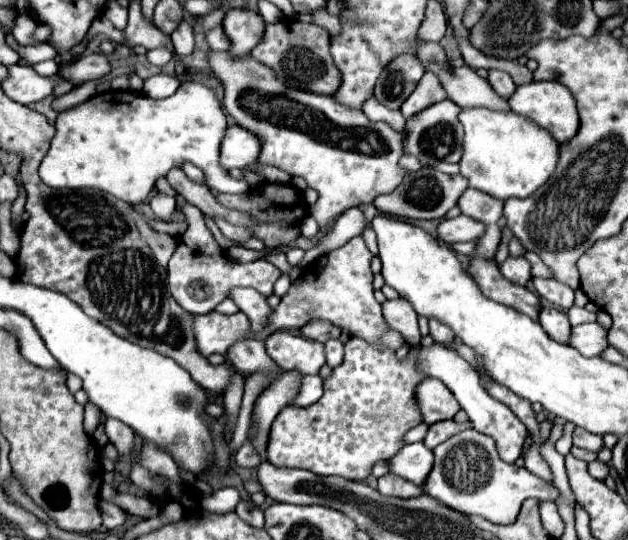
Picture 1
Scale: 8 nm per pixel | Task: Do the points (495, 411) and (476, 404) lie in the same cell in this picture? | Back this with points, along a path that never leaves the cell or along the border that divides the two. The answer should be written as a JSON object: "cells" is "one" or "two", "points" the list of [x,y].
{"cells":"one","points":[[486,405]]}

